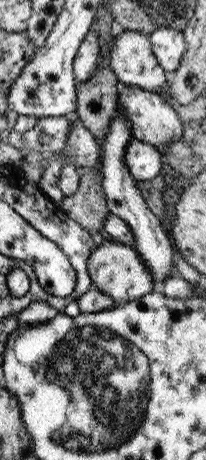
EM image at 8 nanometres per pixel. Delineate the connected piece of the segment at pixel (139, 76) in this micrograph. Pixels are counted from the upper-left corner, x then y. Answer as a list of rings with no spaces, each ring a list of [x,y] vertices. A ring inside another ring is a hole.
[[[125,30],[113,38],[110,67],[117,80],[155,93],[165,93],[169,74],[160,65],[147,35]]]

